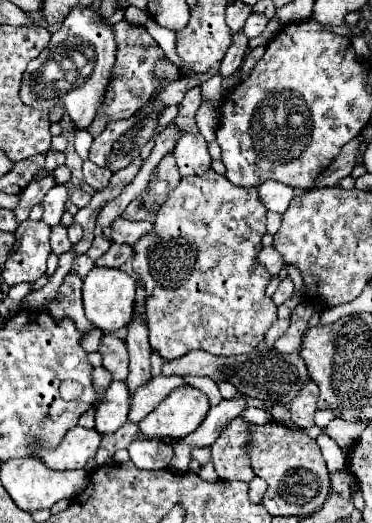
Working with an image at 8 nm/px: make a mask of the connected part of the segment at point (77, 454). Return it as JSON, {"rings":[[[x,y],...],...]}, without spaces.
{"rings":[[[75,426],[65,434],[61,446],[53,454],[35,454],[41,458],[49,468],[53,470],[73,470],[73,468],[85,468],[89,458],[95,456],[95,452],[101,446],[101,434],[97,430],[87,430],[81,426]]]}

